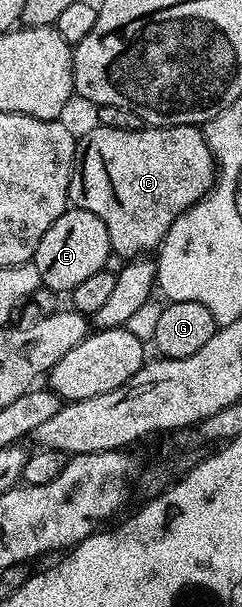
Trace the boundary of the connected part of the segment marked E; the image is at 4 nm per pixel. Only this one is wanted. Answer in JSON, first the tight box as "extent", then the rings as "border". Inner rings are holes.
{"extent":[33,206,112,293],"border":[[[72,206],[61,217],[57,217],[45,237],[41,237],[41,245],[37,245],[33,262],[40,284],[48,292],[69,293],[77,285],[81,285],[81,281],[93,277],[93,273],[104,270],[108,266],[107,258],[112,258],[112,255],[105,221],[101,221],[101,217],[89,213],[84,207]]]}

